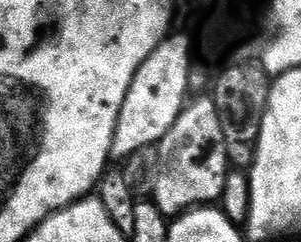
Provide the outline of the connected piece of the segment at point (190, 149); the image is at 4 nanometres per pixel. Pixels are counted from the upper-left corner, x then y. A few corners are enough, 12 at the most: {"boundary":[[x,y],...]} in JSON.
{"boundary":[[212,96],[163,135],[151,199],[165,217],[220,202],[231,166]]}

